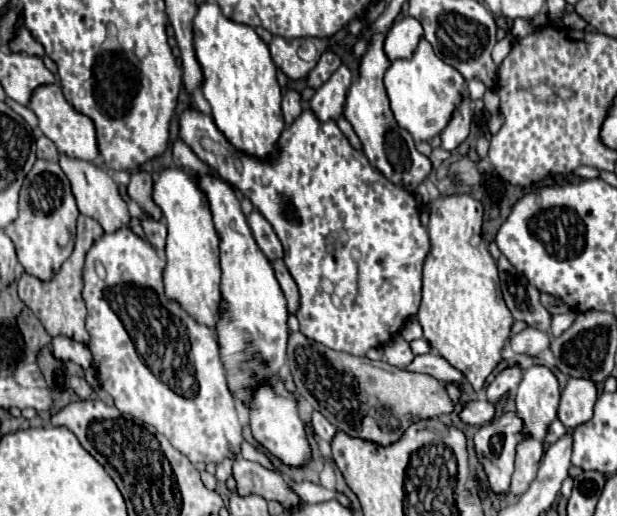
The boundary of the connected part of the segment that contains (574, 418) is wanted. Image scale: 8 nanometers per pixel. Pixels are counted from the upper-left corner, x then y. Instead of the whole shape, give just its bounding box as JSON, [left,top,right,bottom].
[559,378,597,430]

